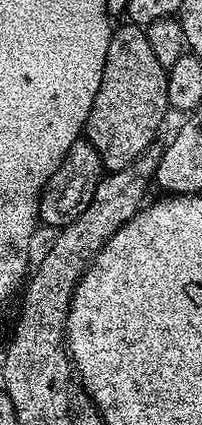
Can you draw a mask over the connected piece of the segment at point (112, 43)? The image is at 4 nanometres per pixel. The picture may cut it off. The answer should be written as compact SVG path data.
M124 23L109 34L103 79L95 91L95 103L85 120L84 136L95 147L102 166L114 173L137 161L156 141L157 132L170 112L167 99L169 74L155 59L144 28Z

